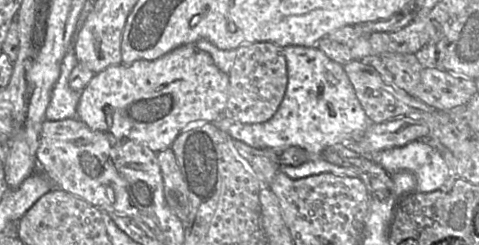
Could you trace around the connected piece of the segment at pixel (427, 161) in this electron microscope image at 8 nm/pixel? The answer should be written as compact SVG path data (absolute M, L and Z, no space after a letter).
M424 140L382 151L357 153L380 165L390 175L399 171L412 172L417 181L416 189L420 192L440 190L453 176L441 153Z

